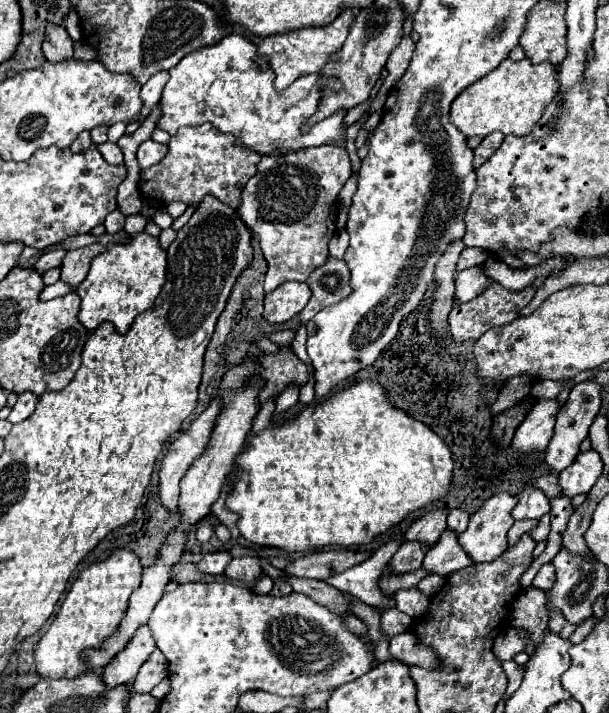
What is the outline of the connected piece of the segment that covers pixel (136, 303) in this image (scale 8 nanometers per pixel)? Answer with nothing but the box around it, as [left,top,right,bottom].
[76,232,166,334]

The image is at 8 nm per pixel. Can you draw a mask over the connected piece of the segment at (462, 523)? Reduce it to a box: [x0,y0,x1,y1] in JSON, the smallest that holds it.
[448,508,468,532]

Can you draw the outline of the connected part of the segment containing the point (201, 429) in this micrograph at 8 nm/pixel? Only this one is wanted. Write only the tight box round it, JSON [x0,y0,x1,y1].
[160,396,220,512]

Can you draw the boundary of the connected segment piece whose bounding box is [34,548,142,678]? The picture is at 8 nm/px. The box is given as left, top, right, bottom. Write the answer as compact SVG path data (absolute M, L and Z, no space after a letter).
M126 548L114 550L106 560L94 562L80 572L48 632L36 644L34 658L40 676L74 678L88 670L88 666L80 660L80 652L84 648L96 648L106 636L110 636L118 628L120 618L128 608L128 598L140 584L140 574L142 564L138 554Z

